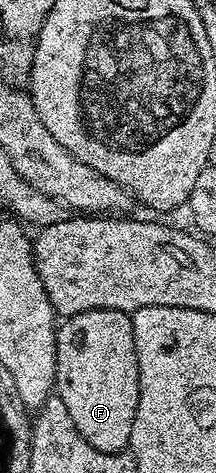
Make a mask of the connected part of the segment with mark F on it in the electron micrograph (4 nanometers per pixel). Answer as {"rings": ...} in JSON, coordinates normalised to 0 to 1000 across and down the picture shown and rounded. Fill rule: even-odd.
{"rings":[[[449,653],[306,668],[255,702],[255,825],[250,833],[301,848],[338,899],[431,949],[528,962],[583,956],[606,943],[616,882],[634,882],[644,846],[644,774],[634,738],[616,721],[606,666],[579,658]]]}

